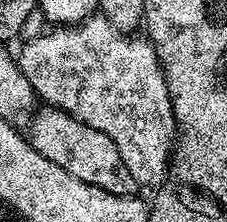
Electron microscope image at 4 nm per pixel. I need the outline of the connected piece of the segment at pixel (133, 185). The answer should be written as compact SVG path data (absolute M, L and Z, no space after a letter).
M49 106L39 107L29 124L30 145L44 154L48 162L56 162L60 170L68 170L68 174L80 178L80 182L108 190L108 194L133 196L139 191L140 185L136 178L132 178L132 170L124 166L124 158L120 158L120 150L116 150L116 142L112 142L108 134L100 134L100 130L92 130L92 126L80 122L64 110Z

